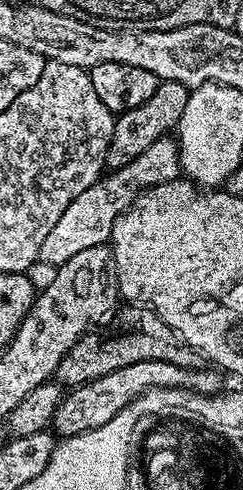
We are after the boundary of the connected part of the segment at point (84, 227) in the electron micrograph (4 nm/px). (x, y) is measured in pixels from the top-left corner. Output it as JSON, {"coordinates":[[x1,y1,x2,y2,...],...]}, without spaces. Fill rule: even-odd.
{"coordinates":[[166,137,155,141,149,149,143,149,135,161,110,170,104,177,96,179,91,186,83,189,83,193,79,193,79,197,71,201,71,205,67,205,67,209,63,209,63,217,55,221,55,229,51,229,51,233,47,233,47,241,43,241,40,262,60,265,75,257,75,253,83,253,83,249,108,244,115,221,128,207,133,206,134,199,146,187,166,183,181,174,181,149,177,146,176,138]]}

